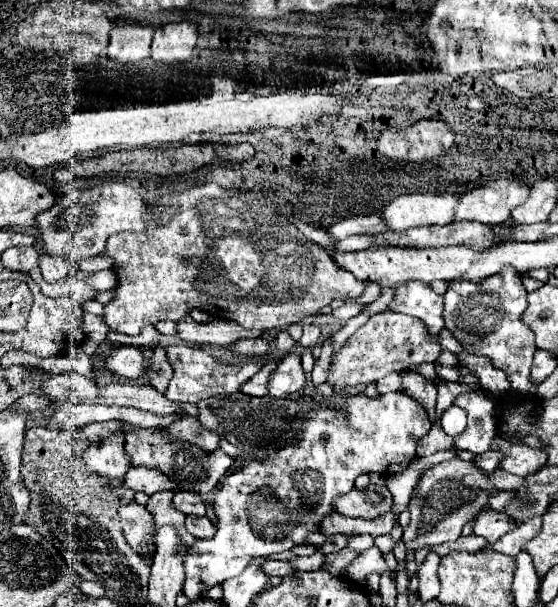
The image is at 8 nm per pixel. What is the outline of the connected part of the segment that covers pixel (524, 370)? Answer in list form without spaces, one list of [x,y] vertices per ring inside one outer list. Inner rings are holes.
[[[502,270],[502,274],[494,274],[494,278],[486,278],[486,282],[450,282],[448,292],[444,296],[444,320],[446,328],[468,346],[472,354],[488,356],[496,368],[508,374],[512,390],[520,394],[536,394],[536,386],[530,384],[530,364],[534,356],[534,334],[532,330],[520,320],[520,314],[526,310],[526,288],[522,284],[522,276],[514,274],[514,270]],[[466,332],[474,332],[476,336],[470,338]]]

